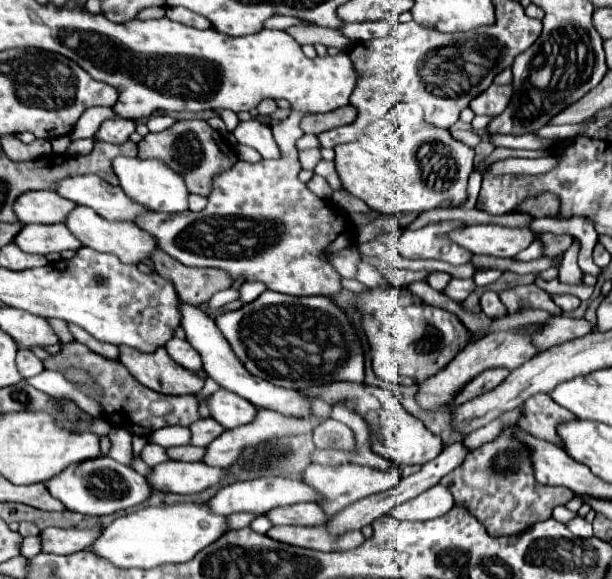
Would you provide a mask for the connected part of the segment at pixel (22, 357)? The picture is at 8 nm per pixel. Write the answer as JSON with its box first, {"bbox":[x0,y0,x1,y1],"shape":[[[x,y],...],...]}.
{"bbox":[17,348,45,378],"shape":[[[27,348],[17,350],[17,368],[19,368],[19,374],[23,378],[33,378],[45,370],[43,362]]]}

